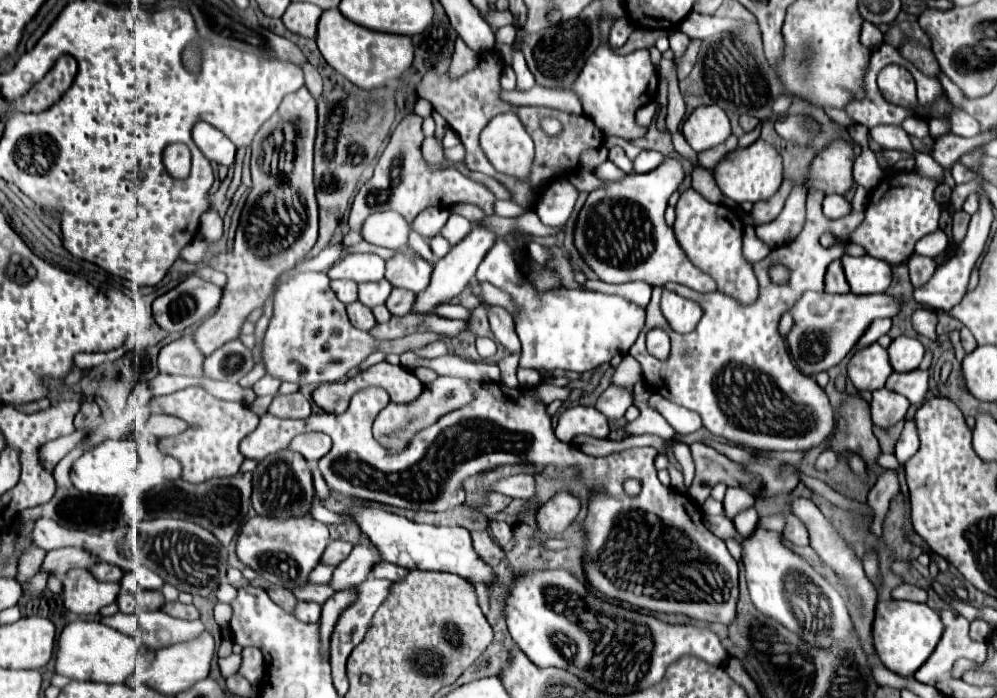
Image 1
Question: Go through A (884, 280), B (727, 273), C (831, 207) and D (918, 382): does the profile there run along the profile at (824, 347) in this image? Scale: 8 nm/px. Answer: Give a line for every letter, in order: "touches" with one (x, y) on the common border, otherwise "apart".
A: touches (865, 294)
B: apart
C: apart
D: apart

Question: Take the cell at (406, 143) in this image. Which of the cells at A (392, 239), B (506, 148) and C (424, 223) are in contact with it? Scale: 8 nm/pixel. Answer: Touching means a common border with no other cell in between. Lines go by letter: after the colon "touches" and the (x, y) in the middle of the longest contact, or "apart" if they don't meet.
A: touches (385, 210)
B: apart
C: touches (428, 207)

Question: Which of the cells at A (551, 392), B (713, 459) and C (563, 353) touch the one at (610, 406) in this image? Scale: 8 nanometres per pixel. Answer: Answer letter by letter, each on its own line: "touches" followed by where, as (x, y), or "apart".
A: apart
B: apart
C: apart

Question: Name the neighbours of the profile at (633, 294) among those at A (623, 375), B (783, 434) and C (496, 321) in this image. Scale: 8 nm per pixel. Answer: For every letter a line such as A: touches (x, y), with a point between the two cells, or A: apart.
A: apart
B: touches (650, 297)
C: apart

